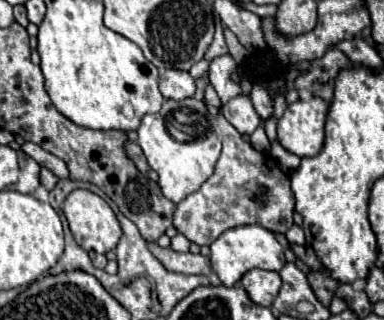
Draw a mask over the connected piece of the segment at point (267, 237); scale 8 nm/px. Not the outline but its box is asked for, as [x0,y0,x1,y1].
[211,226,285,286]

